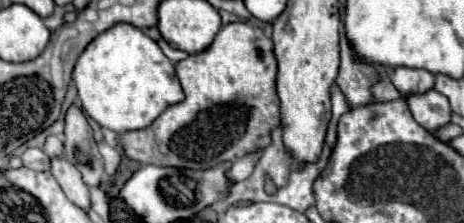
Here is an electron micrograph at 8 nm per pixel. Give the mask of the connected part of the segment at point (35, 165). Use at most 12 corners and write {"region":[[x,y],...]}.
{"region":[[42,149],[22,153],[24,167],[48,171],[50,157]]}

